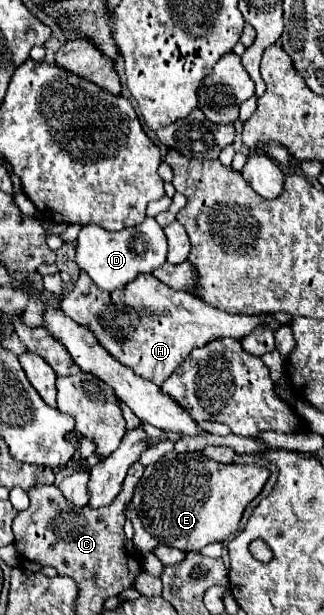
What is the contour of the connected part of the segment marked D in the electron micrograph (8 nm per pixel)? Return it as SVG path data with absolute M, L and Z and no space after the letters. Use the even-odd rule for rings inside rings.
M146 217L140 225L124 231L106 231L98 225L84 225L76 245L76 265L84 271L100 289L116 291L142 273L154 273L154 269L166 263L168 243L162 227L154 217Z

